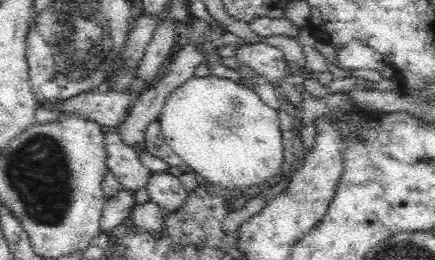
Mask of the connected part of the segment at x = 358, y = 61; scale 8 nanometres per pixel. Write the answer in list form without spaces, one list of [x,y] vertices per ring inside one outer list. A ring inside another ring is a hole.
[[[352,40],[344,46],[336,46],[337,63],[341,68],[360,70],[360,68],[368,70],[378,70],[383,72],[388,63],[385,58],[361,40]]]

